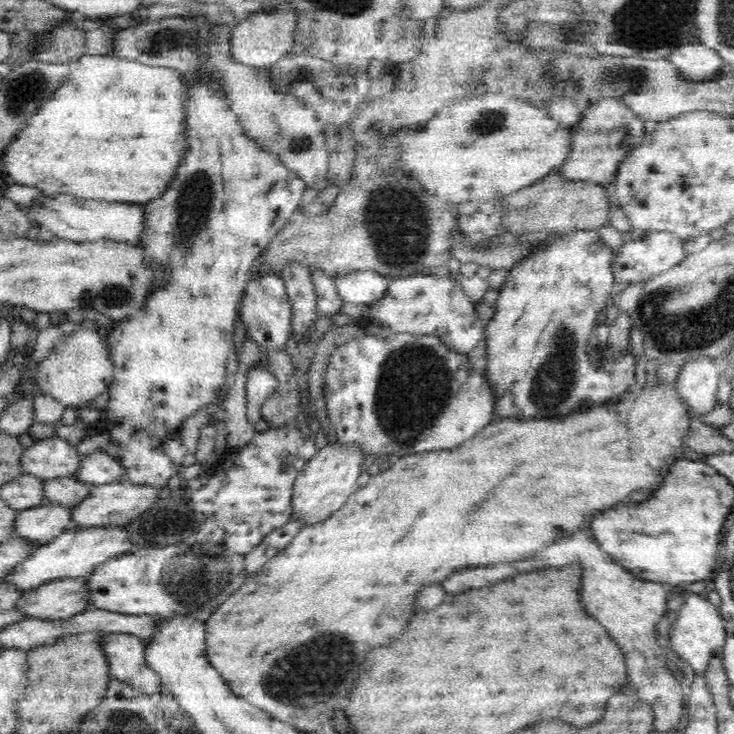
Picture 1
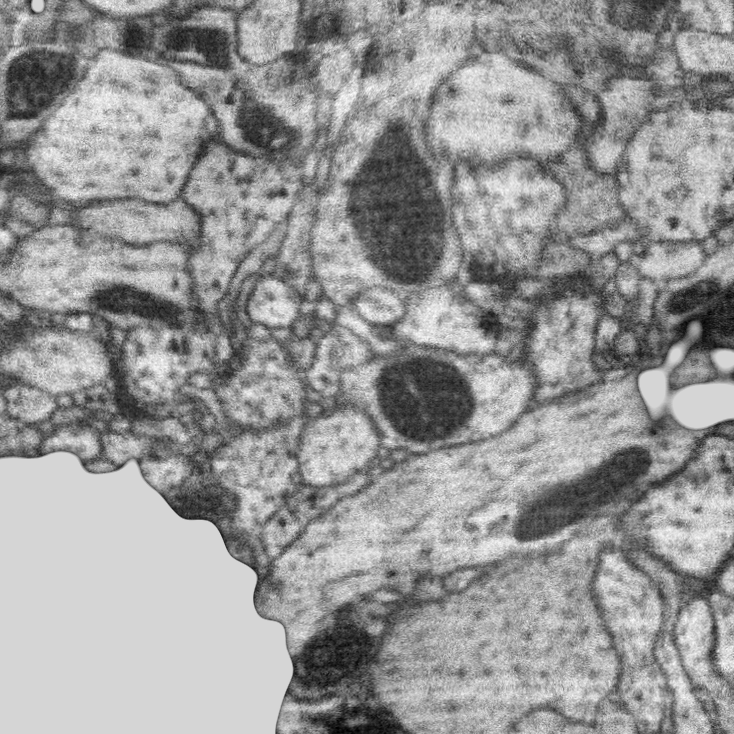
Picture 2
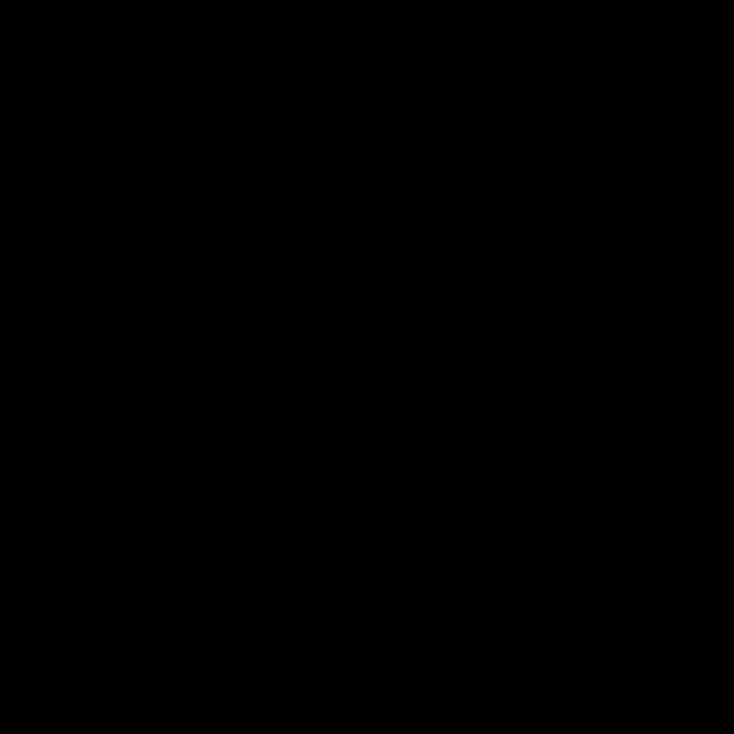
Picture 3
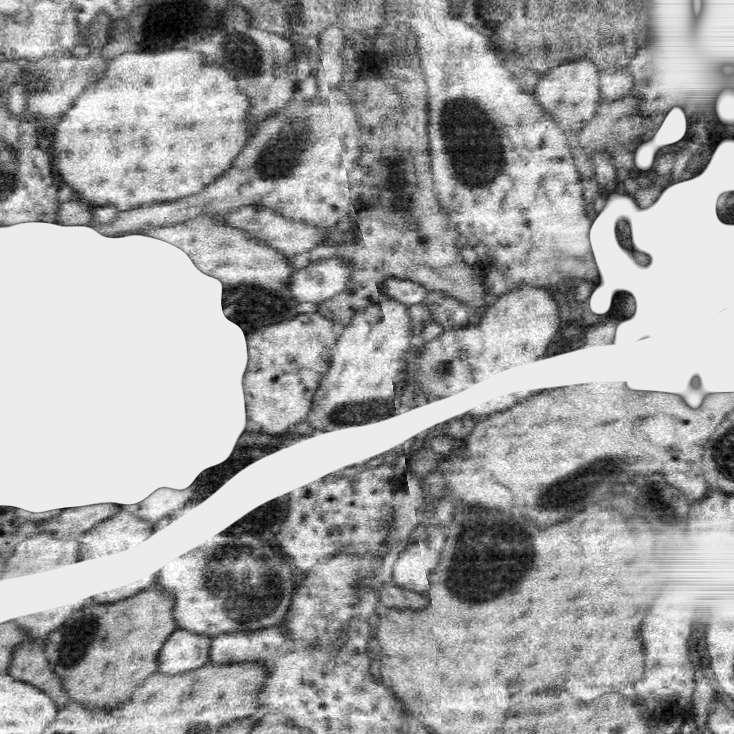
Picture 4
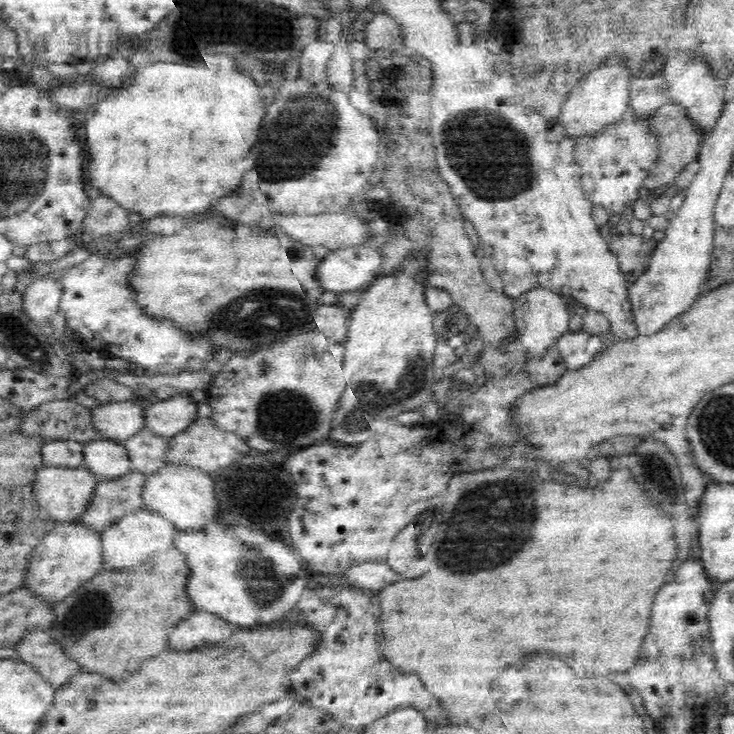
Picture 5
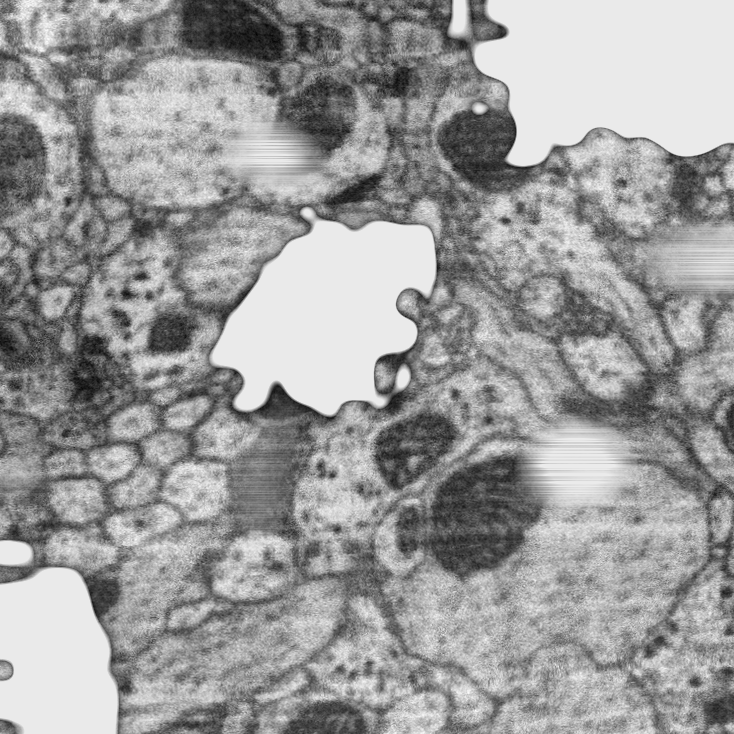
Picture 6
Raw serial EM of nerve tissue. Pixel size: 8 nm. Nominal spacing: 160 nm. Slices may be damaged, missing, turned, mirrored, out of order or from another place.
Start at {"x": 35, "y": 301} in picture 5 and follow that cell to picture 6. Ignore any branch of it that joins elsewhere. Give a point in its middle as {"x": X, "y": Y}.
{"x": 53, "y": 303}

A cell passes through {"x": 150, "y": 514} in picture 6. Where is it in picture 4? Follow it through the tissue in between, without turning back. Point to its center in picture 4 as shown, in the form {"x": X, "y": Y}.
{"x": 123, "y": 537}

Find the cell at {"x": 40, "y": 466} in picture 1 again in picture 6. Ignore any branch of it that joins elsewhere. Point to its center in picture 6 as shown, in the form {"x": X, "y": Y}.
{"x": 135, "y": 422}

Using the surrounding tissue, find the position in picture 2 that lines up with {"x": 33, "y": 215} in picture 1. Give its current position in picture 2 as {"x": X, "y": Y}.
{"x": 31, "y": 215}

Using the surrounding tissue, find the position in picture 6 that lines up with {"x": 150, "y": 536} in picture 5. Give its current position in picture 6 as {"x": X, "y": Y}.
{"x": 144, "y": 536}

